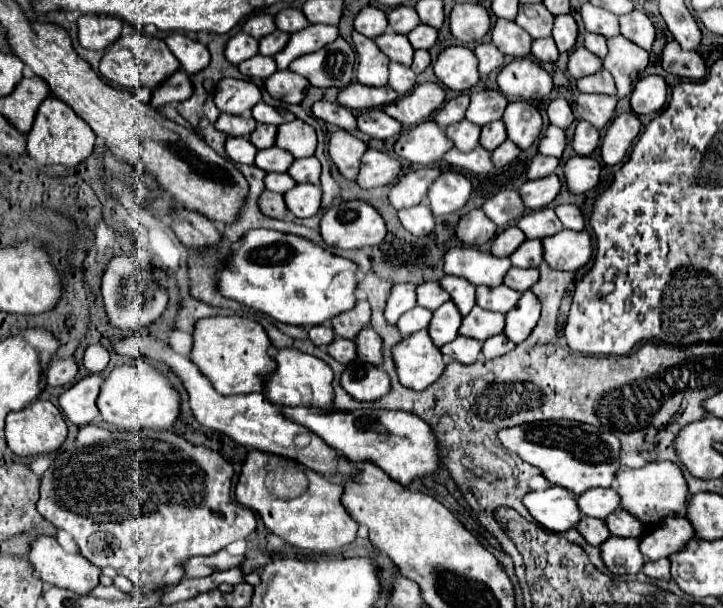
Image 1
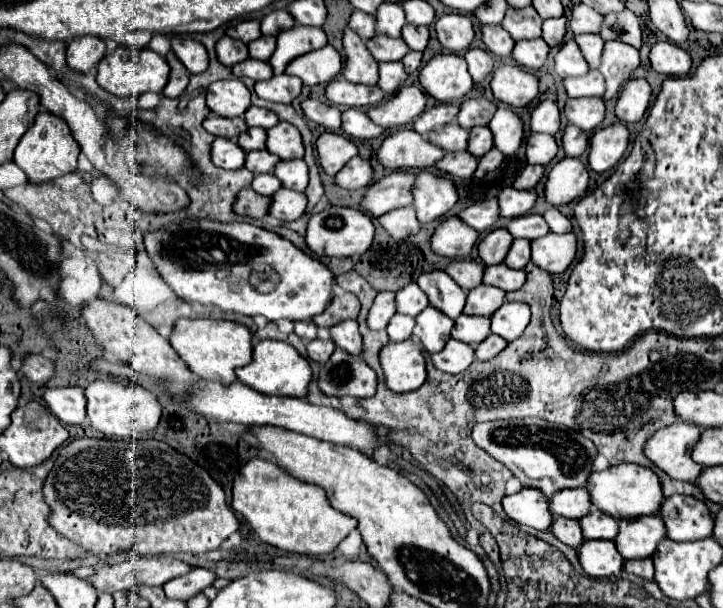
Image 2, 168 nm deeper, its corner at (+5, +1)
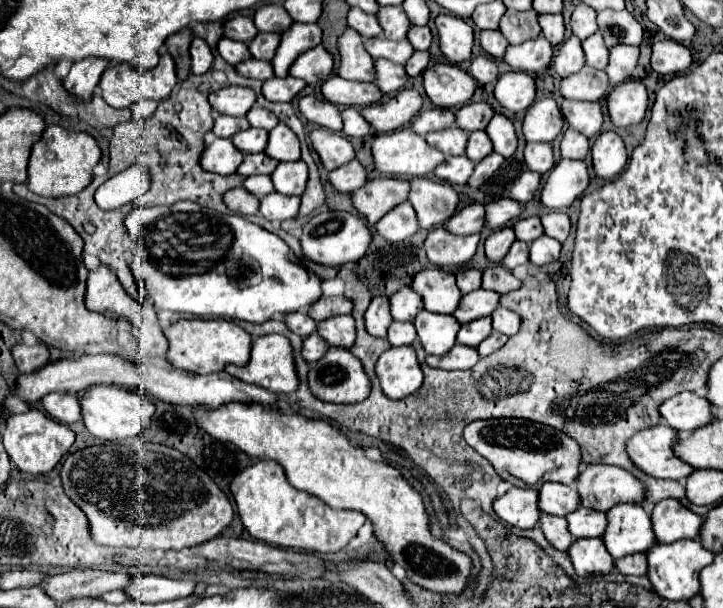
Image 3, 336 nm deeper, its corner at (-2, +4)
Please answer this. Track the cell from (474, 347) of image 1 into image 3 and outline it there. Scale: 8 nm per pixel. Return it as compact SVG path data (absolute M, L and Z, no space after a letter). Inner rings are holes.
M455 344L447 354L443 356L427 356L427 364L433 368L443 368L443 370L469 370L477 364L479 352L473 346L465 344Z

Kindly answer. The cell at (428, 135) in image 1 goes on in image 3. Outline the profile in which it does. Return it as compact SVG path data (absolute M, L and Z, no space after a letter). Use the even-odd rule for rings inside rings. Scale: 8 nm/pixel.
M411 126L399 128L391 134L379 134L373 140L375 168L383 174L427 176L439 166L439 162L443 162L443 158L443 152L429 146L423 136L411 130Z

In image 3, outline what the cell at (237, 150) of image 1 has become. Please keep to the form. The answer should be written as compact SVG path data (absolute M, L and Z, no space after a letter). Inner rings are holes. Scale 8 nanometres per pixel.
M217 138L215 142L211 142L205 152L201 154L201 166L207 172L215 172L215 174L233 174L237 172L239 164L243 162L243 152L235 148L235 144L231 140L221 140Z

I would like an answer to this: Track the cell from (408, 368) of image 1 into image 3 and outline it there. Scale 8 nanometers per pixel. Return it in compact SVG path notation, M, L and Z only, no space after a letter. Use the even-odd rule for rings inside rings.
M391 346L377 360L377 376L383 392L393 398L405 398L419 390L423 372L413 346Z

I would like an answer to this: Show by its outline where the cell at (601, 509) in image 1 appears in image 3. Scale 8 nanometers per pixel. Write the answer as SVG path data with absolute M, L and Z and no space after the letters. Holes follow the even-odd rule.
M545 482L539 490L539 510L555 516L571 514L581 506L581 498L575 486Z

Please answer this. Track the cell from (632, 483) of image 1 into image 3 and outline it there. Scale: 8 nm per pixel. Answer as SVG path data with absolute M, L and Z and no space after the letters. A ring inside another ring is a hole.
M589 464L577 478L581 506L607 512L615 504L643 502L647 486L631 472L609 464Z

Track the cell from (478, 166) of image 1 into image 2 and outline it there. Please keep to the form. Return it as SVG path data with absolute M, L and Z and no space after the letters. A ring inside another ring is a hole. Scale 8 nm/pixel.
M460 151L460 153L446 153L434 167L444 175L468 179L476 171L476 165L478 165L476 157L472 157L468 151Z

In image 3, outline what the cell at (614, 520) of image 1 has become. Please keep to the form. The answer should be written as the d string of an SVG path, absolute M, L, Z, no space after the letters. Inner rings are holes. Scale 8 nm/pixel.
M579 506L575 512L567 514L565 518L575 538L593 538L593 536L601 538L607 530L607 514L585 506Z

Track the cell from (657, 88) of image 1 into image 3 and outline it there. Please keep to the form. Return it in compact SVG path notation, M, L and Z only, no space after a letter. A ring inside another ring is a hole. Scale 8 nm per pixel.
M629 80L615 86L607 98L611 122L621 128L639 124L645 118L647 106L649 106L647 88L639 80Z

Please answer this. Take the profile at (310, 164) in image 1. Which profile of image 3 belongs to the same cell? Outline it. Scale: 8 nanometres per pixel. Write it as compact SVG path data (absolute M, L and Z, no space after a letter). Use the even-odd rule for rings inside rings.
M303 160L297 162L279 162L275 174L271 174L275 190L283 194L297 194L301 196L307 186L307 164Z

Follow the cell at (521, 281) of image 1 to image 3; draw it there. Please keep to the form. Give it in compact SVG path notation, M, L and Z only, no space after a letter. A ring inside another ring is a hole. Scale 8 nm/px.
M491 266L483 270L483 288L495 290L499 294L507 294L511 290L519 290L521 280L517 280L511 270L505 266Z

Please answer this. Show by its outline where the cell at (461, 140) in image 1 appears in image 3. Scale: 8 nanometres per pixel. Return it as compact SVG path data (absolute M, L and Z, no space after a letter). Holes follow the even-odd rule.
M451 126L451 128L439 130L439 132L429 132L425 136L425 140L447 156L463 156L465 148L467 148L469 132L461 130L459 126Z

